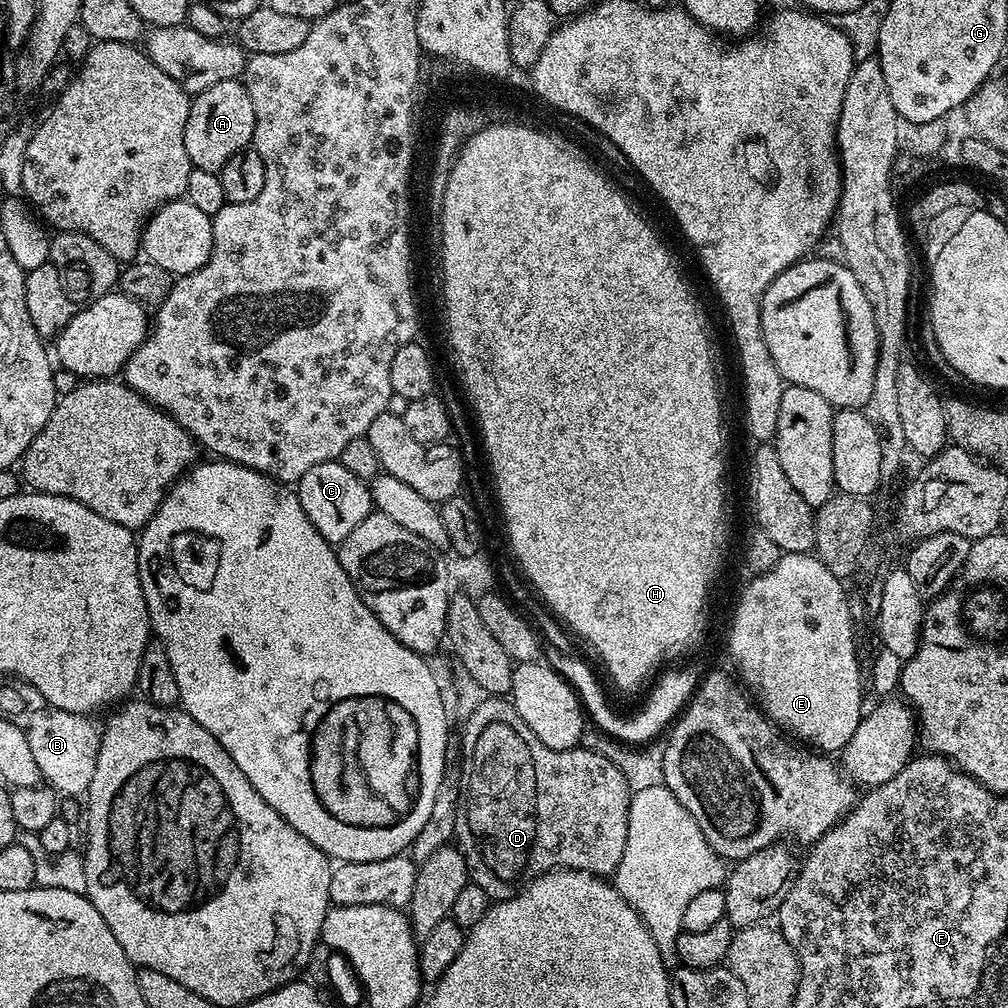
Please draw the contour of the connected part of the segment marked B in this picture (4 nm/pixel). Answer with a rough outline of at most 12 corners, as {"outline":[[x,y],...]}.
{"outline":[[47,709],[25,732],[41,777],[85,795],[99,729],[83,713]]}

